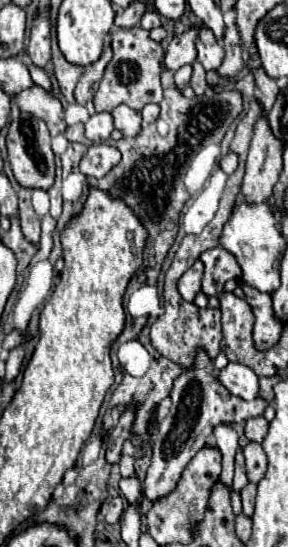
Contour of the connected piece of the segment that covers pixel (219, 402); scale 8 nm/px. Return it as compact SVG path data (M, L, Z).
M199 351L195 365L189 371L185 371L181 377L175 379L175 385L171 391L171 411L157 425L157 435L153 435L153 441L151 441L153 457L151 457L147 477L143 481L143 493L151 501L157 501L157 499L169 495L177 487L177 481L179 481L183 469L193 459L193 455L207 443L215 425L247 421L251 417L263 415L265 407L269 405L261 397L257 397L253 401L245 401L241 397L231 395L219 383L219 379L209 375L211 369L213 369L213 361L207 357L205 351Z

